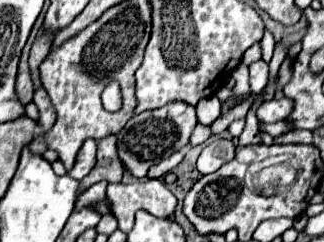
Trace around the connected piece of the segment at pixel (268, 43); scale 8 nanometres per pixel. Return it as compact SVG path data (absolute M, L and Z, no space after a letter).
M268 30L264 31L263 37L260 40L260 45L263 47L263 55L265 55L265 57L263 57L263 61L267 61L267 63L269 63L269 61L271 61L271 57L273 57L273 51L275 51L276 41Z

